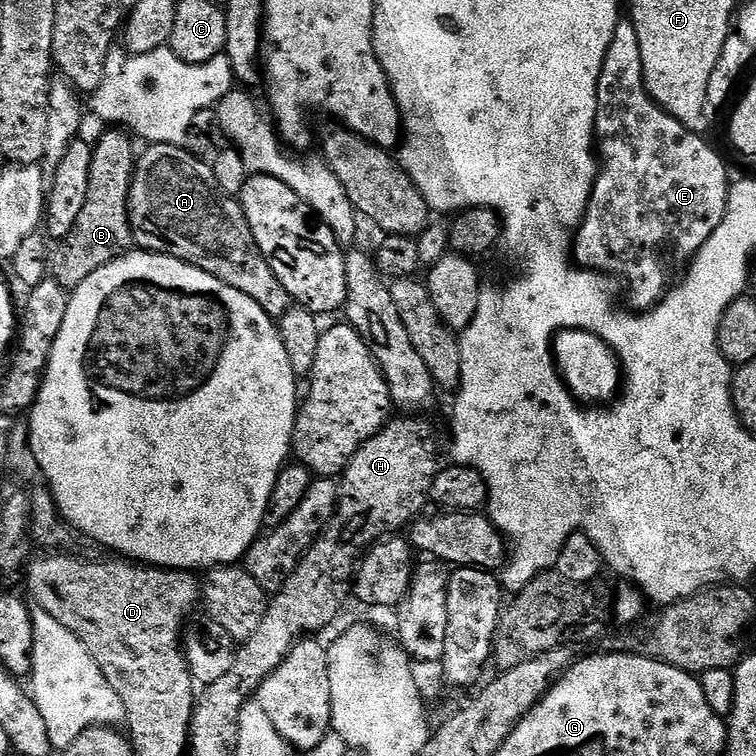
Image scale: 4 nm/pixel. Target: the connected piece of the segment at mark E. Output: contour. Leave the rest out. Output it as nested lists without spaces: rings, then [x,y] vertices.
[[[617,38],[613,40],[611,47],[608,48],[608,57],[604,60],[604,73],[600,75],[603,111],[601,111],[598,117],[598,136],[601,140],[602,167],[599,169],[596,185],[592,188],[592,201],[588,204],[588,213],[584,216],[584,222],[578,230],[578,241],[574,246],[575,253],[583,265],[589,266],[594,270],[605,270],[610,274],[619,274],[623,277],[626,281],[627,295],[628,292],[632,295],[633,306],[631,305],[631,307],[636,310],[647,310],[664,299],[665,291],[670,284],[670,281],[668,281],[668,251],[672,248],[673,254],[678,259],[685,259],[684,261],[687,261],[695,256],[698,250],[702,250],[702,246],[706,246],[710,234],[714,234],[714,230],[718,230],[722,218],[726,218],[728,213],[728,196],[734,191],[730,180],[728,184],[728,164],[724,161],[723,154],[706,137],[699,136],[696,133],[699,131],[693,130],[687,124],[683,124],[678,117],[660,107],[652,99],[644,78],[645,59],[646,52],[642,47],[641,41],[639,44],[636,40]]]

